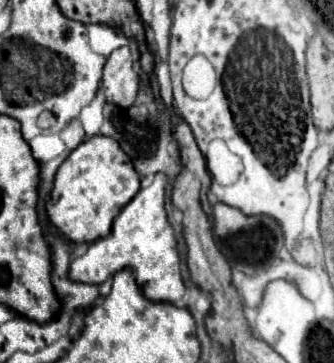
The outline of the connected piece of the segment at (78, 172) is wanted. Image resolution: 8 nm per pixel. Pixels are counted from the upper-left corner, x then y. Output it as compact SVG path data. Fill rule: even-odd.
M93 136L81 142L57 170L47 214L71 242L93 242L111 232L113 218L139 192L139 188L141 178L135 164L123 154L119 142L107 136Z

